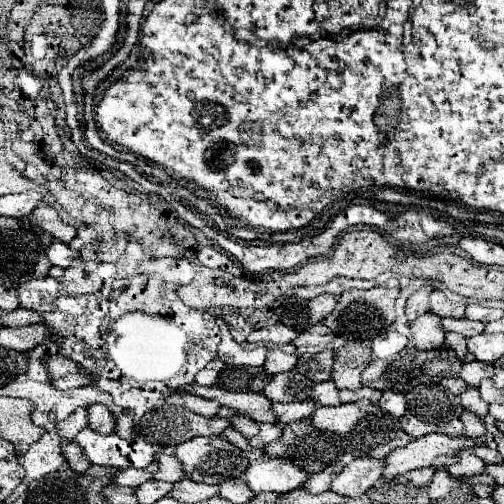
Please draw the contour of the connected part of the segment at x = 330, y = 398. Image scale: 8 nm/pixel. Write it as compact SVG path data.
M332 381L326 383L316 383L314 391L312 391L312 399L318 401L318 405L340 405L340 397L338 397L338 387Z

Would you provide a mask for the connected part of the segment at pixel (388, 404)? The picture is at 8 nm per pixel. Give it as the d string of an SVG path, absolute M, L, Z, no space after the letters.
M384 391L380 397L380 407L382 411L394 415L394 417L402 417L406 411L406 395L404 393L394 393L394 391Z

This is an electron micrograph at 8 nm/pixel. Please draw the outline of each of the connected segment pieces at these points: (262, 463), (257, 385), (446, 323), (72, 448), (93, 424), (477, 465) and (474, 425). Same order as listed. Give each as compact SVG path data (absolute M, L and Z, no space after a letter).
M260 459L246 469L246 483L258 495L264 491L288 493L306 483L310 473L290 459Z
M226 367L218 375L218 385L230 391L254 391L262 393L266 383L272 381L272 375L264 367Z
M442 319L442 327L446 331L456 331L456 333L462 333L464 337L472 337L472 335L478 335L484 331L486 323L482 321L470 321L470 319Z
M72 439L62 441L62 453L76 473L84 473L90 467L90 461L86 461L86 453L82 453L82 449L78 449L78 445L74 445Z
M90 405L88 407L88 415L90 415L90 429L94 429L96 433L102 433L102 435L108 435L108 433L114 433L116 429L116 419L112 415L112 411L104 405Z
M466 451L466 453L460 453L460 457L456 459L454 465L448 467L450 473L454 477L470 477L470 475L486 475L486 463L476 457L474 453Z
M464 411L462 413L462 423L464 423L464 435L468 435L472 439L482 439L482 441L490 439L490 433L486 431L484 421L476 413Z

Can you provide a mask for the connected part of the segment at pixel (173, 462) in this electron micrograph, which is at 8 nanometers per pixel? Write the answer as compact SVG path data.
M166 453L158 455L158 471L154 473L154 479L178 483L184 477L186 475L182 473L182 463L176 459L176 455L166 455Z

